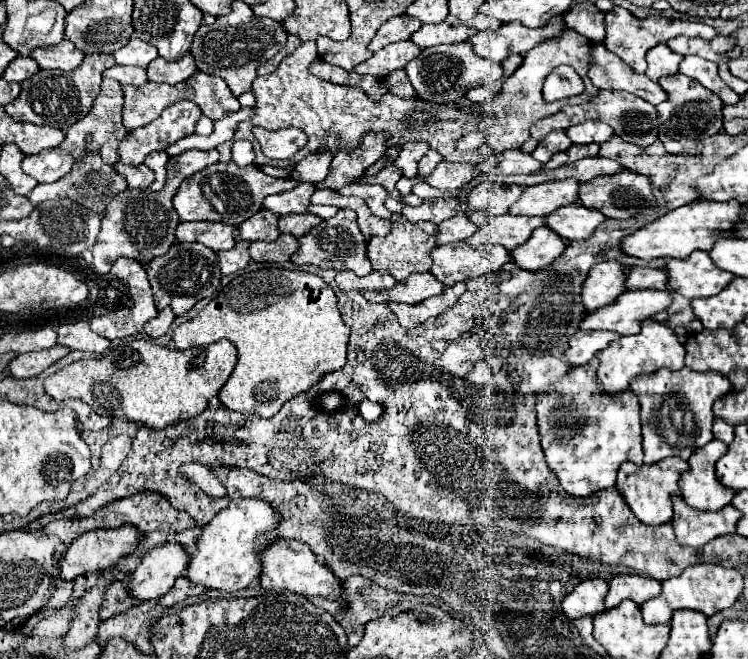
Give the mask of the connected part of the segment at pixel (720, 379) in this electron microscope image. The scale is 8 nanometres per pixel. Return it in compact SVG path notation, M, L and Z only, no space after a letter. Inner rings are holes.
M686 366L678 372L660 368L654 374L636 376L630 382L630 390L636 394L642 408L640 422L644 436L644 464L656 464L668 456L688 460L694 450L712 440L712 404L716 398L730 392L730 380L726 380L726 376L718 376L716 372L694 372Z

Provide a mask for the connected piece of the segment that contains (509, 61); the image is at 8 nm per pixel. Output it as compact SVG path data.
M508 56L504 62L502 62L502 68L504 68L504 78L508 78L508 76L512 76L516 70L518 70L518 66L522 64L522 56Z

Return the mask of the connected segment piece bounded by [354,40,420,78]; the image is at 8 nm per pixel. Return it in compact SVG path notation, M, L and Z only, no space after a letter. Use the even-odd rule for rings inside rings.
M410 40L406 42L394 42L384 46L382 50L374 52L370 60L358 64L358 68L354 68L358 74L370 74L370 76L378 76L378 78L386 78L388 74L404 68L410 60L420 56L420 48L414 46Z

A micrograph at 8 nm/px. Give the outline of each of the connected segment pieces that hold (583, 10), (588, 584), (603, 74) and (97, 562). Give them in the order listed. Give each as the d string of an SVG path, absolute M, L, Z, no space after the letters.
M580 2L566 14L566 24L592 42L604 40L604 14L592 2Z
M600 578L584 580L580 582L570 596L562 600L562 610L570 620L582 618L582 616L598 616L604 608L604 598L608 592L608 582Z
M604 44L592 46L588 76L596 88L632 92L654 106L668 98L656 82L652 82L646 74L632 72L630 66L622 62L618 56L614 56L610 50L606 50Z
M124 524L120 528L110 530L90 530L68 546L66 554L60 560L60 578L74 580L76 576L88 572L102 572L106 568L112 568L118 558L132 554L136 548L138 548L138 530L132 524Z

